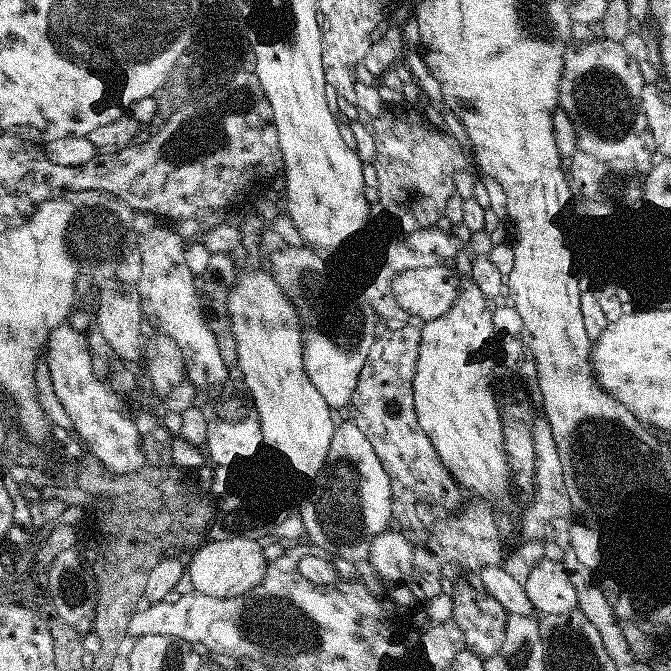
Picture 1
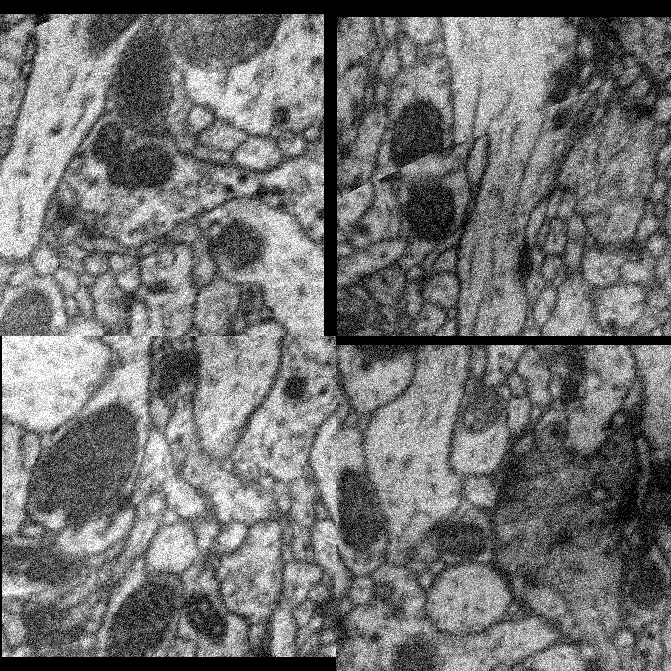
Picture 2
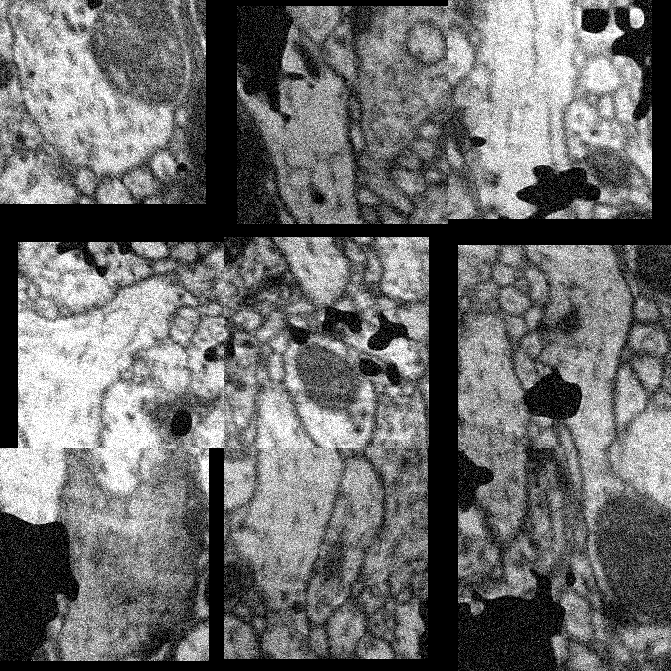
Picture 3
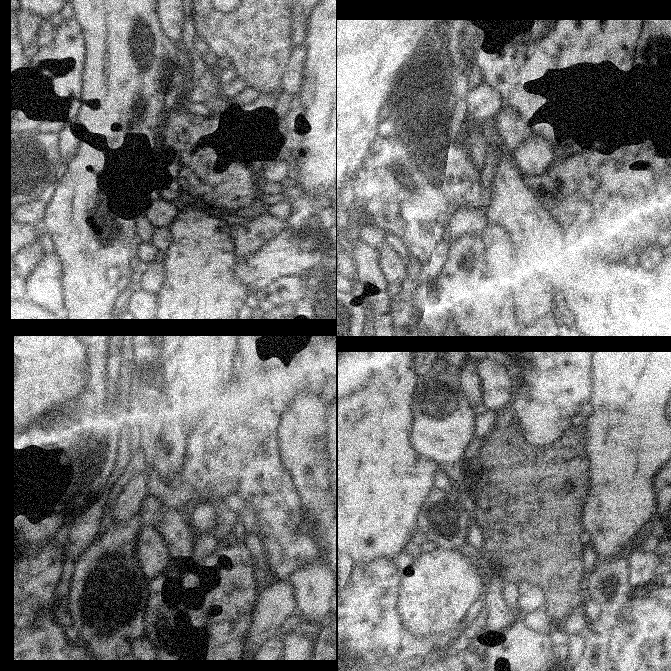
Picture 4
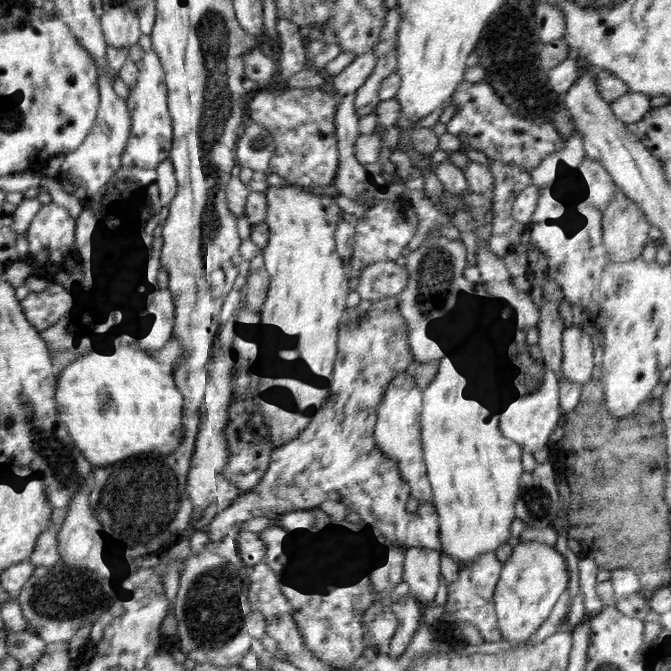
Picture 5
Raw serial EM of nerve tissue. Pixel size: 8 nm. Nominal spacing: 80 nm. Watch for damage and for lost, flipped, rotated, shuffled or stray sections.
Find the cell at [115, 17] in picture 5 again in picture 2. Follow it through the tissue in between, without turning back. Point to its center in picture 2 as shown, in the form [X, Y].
[420, 25]

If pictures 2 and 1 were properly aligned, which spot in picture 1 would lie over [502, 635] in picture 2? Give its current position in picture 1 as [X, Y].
[192, 610]

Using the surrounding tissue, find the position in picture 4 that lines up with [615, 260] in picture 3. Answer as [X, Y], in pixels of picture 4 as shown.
[68, 166]

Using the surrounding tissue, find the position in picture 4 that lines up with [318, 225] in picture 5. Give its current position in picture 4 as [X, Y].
[223, 240]

